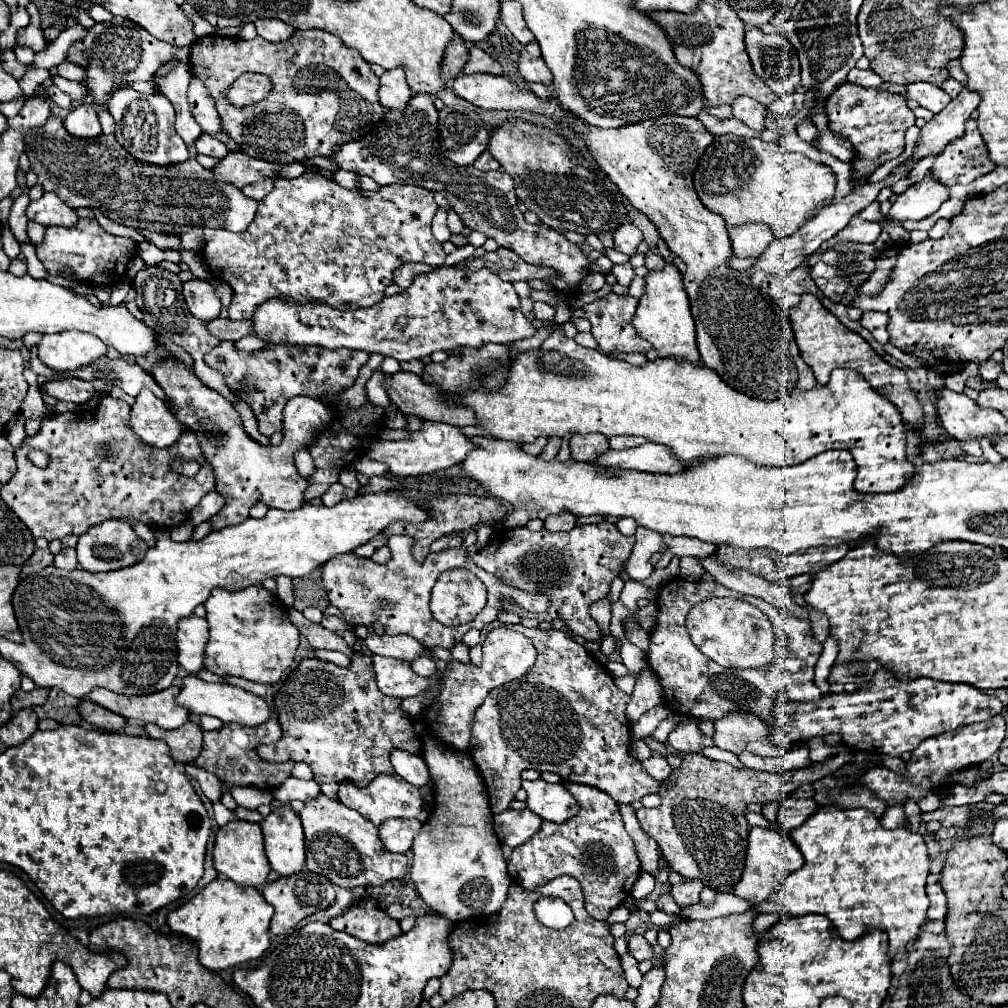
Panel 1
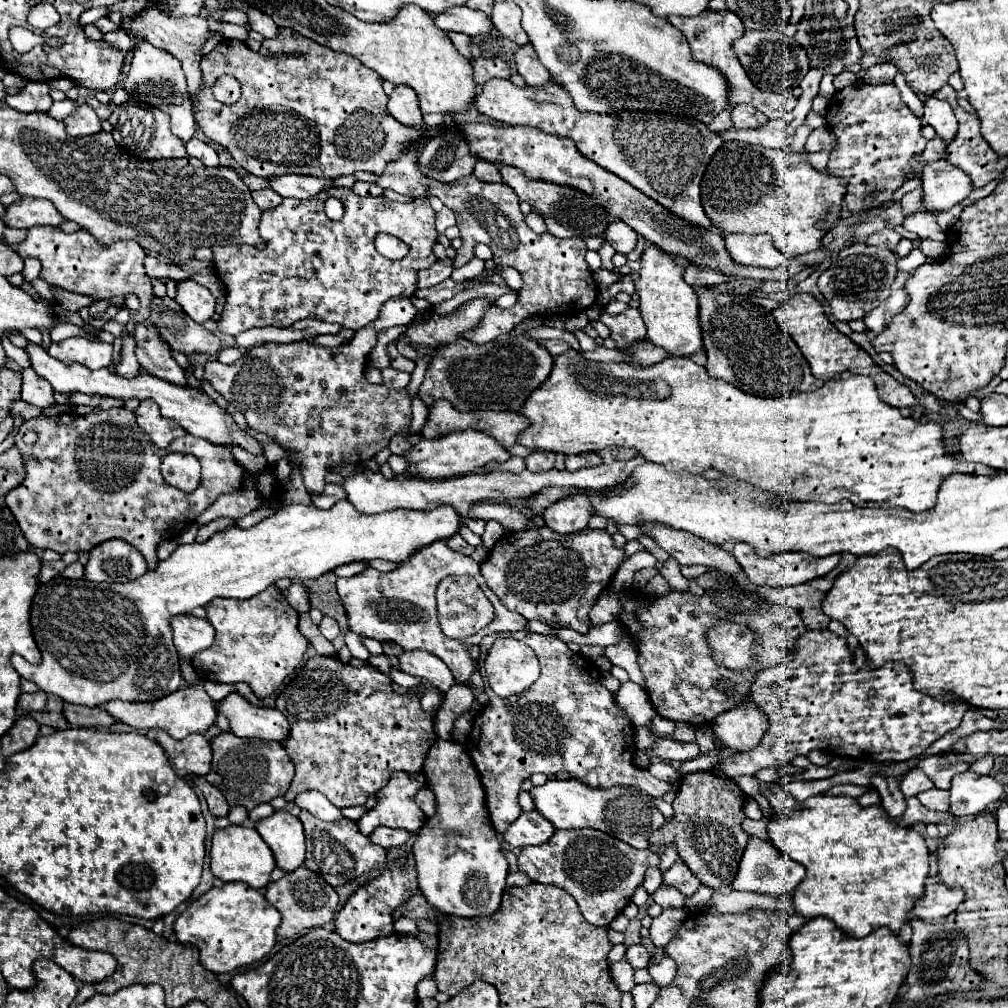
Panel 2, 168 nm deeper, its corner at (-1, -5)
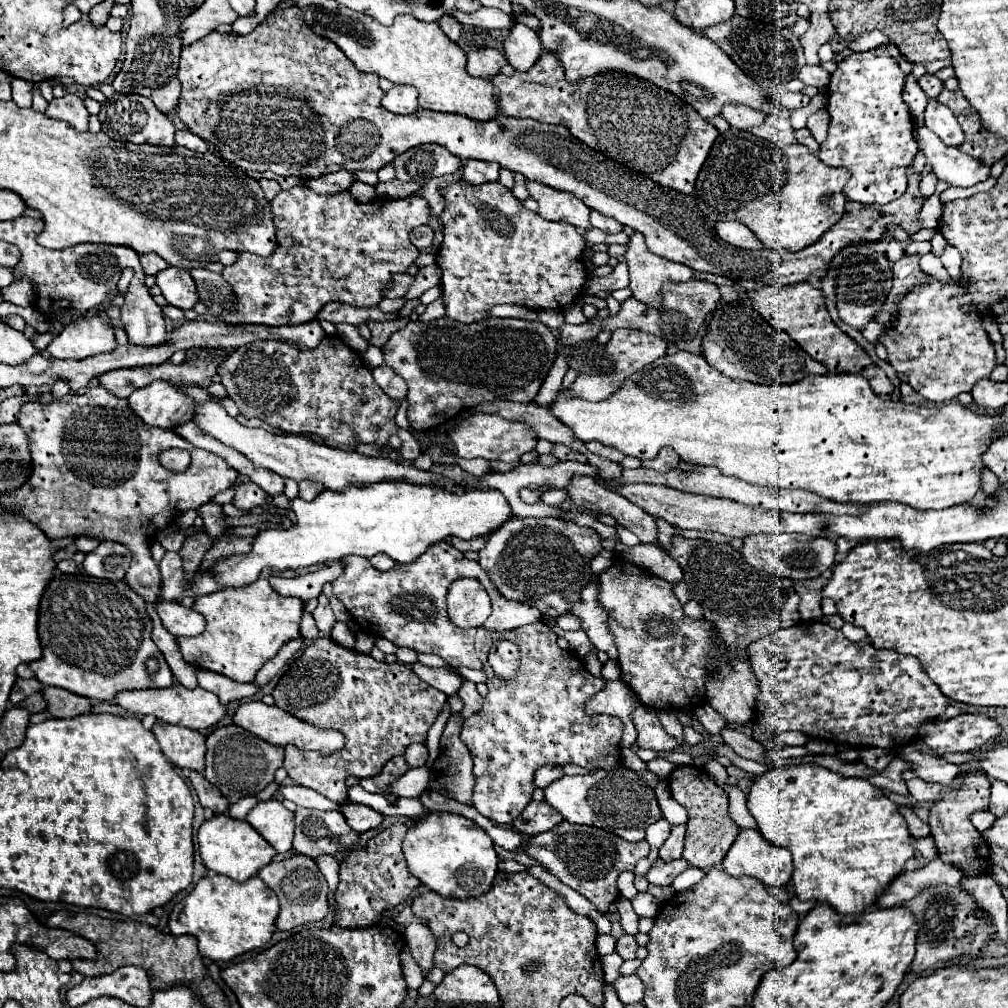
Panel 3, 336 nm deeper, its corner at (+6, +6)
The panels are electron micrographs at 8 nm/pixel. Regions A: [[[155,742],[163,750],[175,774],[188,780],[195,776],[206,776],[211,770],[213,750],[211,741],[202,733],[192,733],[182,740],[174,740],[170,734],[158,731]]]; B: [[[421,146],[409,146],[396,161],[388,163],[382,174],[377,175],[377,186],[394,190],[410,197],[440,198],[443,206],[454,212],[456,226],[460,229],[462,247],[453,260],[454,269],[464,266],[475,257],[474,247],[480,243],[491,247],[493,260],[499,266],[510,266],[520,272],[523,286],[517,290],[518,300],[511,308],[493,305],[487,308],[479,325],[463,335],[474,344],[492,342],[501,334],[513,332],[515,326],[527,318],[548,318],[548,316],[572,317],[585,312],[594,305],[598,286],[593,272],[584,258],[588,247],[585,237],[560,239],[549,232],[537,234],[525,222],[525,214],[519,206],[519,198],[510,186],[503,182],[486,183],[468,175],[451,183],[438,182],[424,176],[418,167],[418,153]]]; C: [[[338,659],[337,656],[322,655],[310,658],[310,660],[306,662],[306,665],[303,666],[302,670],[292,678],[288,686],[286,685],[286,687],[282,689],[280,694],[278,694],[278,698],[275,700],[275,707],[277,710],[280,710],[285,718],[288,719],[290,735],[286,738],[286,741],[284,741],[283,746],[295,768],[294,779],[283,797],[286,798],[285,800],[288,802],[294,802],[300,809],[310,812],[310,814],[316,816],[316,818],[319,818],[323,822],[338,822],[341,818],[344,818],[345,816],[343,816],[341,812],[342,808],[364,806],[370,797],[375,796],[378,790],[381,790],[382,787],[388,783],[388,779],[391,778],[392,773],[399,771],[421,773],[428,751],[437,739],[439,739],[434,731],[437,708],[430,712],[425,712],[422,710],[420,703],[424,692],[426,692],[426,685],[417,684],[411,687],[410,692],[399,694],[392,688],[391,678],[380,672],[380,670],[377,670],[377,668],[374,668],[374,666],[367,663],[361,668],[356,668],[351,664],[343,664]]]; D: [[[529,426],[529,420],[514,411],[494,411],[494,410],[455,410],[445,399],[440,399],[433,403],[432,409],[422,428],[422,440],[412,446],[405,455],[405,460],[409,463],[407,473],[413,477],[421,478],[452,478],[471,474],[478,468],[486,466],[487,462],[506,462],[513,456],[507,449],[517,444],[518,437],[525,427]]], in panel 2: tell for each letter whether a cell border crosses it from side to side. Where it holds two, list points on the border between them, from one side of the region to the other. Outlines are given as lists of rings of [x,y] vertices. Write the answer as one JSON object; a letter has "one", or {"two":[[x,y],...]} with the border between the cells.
{"A":"one","B":"one","C":{"two":[[294,801],[302,791],[317,790],[323,793],[340,809]]},"D":{"two":[[423,437],[434,438],[452,431],[475,429],[491,435],[506,449]]}}

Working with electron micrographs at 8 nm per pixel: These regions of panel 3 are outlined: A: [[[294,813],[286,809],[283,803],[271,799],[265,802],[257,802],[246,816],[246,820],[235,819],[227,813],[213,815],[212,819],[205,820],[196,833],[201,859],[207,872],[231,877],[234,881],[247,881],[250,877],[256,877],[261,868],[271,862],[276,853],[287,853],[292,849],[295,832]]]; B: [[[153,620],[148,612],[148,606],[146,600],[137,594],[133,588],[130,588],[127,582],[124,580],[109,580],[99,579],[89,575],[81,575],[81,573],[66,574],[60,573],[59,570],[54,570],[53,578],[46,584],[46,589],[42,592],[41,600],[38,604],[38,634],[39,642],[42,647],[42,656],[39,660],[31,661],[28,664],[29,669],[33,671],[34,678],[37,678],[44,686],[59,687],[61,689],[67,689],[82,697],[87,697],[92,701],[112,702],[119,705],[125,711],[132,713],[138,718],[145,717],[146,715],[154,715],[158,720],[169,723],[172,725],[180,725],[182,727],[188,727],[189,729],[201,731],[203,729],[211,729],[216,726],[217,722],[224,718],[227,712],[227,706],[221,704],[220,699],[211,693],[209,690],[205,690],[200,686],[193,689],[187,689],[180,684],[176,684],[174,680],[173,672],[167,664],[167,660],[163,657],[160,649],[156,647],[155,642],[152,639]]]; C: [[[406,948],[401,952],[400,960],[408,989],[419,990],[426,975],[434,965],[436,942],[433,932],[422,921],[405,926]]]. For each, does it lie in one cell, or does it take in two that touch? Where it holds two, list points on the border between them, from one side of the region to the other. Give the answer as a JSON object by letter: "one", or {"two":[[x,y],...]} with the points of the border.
{"A":{"two":[[245,820],[260,835],[277,852]]},"B":{"two":[[175,683],[167,687],[120,690],[113,700]]},"C":{"two":[[407,947],[412,958],[425,976]]}}

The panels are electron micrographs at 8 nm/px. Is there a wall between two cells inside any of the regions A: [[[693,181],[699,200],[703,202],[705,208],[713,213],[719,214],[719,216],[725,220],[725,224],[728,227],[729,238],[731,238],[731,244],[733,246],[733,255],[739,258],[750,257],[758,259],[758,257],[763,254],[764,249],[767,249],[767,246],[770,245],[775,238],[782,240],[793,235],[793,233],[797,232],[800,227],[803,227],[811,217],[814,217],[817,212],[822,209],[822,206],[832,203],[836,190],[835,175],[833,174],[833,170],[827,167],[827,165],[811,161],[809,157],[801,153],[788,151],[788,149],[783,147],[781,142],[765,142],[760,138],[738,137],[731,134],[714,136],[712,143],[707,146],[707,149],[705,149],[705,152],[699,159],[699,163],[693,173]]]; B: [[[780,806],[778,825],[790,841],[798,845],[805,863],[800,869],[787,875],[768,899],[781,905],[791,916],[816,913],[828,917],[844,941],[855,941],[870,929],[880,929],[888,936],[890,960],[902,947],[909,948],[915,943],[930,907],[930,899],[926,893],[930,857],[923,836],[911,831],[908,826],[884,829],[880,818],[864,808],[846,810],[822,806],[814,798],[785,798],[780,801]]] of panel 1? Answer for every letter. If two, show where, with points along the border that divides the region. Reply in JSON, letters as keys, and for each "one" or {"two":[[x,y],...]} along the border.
{"A":{"two":[[728,228],[746,222],[759,221],[765,223],[775,237]]},"B":{"two":[[821,805],[804,821],[788,835]]}}

